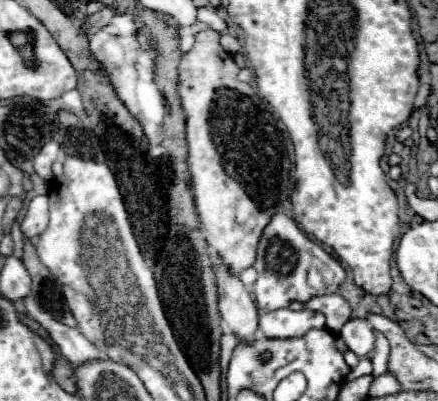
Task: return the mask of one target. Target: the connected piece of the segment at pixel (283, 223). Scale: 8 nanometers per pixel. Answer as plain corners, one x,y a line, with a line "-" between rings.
277,213
263,231
257,249
255,269
259,273
253,293
257,297
257,307
261,313
287,307
291,301
309,301
315,295
329,295
345,279
345,269
341,263
331,257
319,243
311,241
291,217

